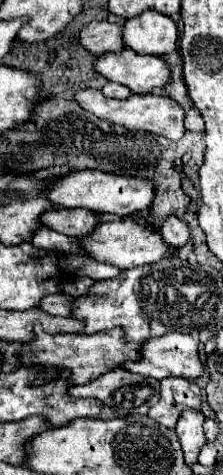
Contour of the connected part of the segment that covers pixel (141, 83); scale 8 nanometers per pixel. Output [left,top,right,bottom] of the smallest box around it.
[92,47,170,93]

